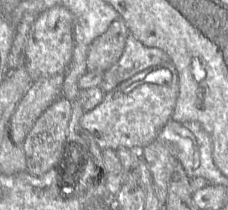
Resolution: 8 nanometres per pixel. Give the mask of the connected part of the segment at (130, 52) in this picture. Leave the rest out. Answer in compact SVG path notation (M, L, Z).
M130 33L121 57L104 71L99 87L107 93L135 74L165 61L169 61L169 58L164 51L146 47Z

